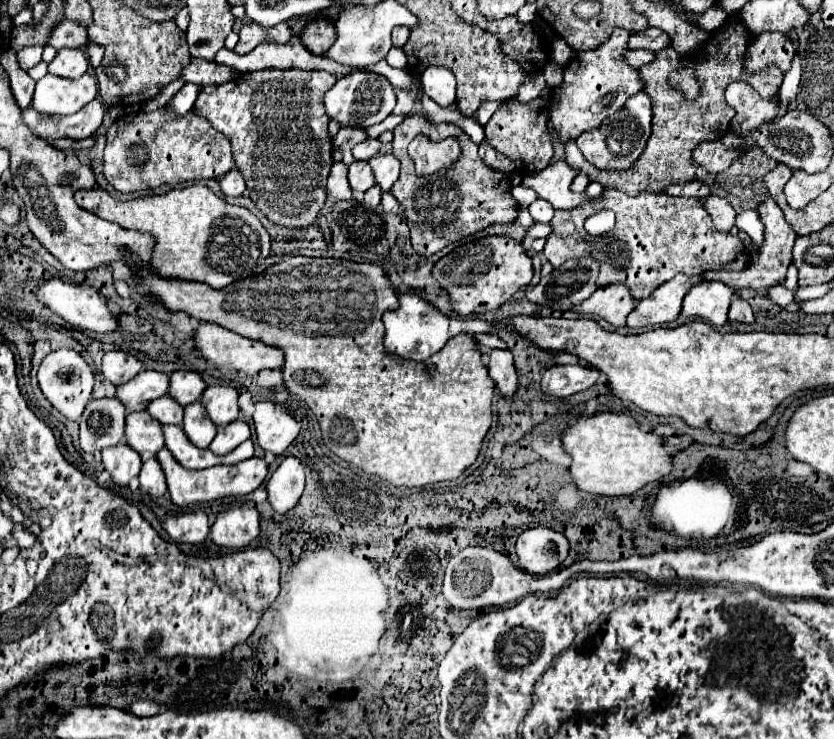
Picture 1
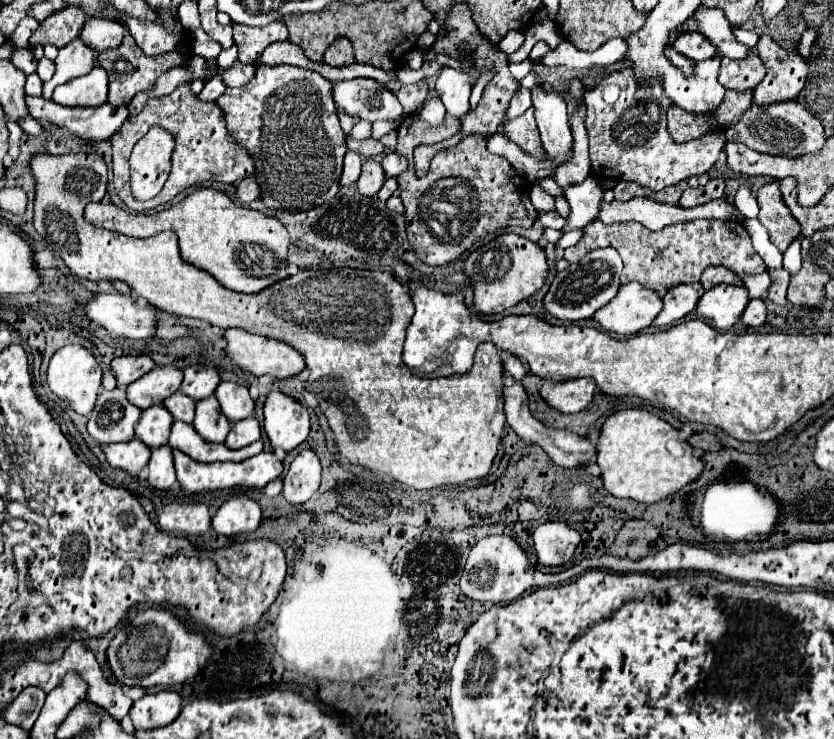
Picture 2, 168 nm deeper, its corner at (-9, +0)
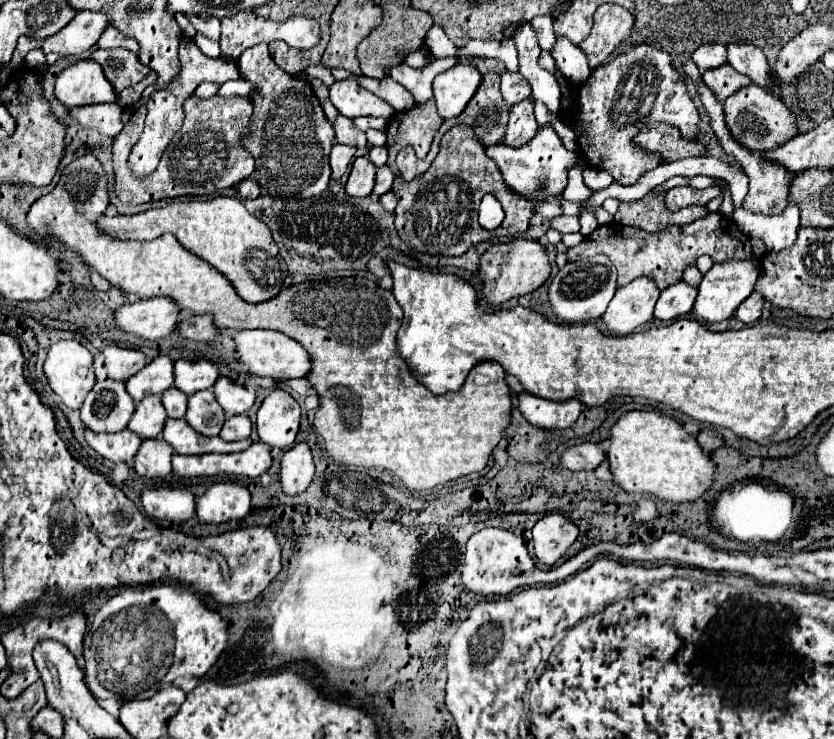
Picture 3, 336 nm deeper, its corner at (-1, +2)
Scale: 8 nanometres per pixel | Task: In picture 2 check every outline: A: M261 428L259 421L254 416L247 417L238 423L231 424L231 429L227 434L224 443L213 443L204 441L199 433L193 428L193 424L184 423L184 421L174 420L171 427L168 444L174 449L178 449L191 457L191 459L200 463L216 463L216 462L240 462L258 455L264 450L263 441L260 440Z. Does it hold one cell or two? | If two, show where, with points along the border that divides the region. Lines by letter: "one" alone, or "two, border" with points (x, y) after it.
A: two, border (259, 440), (254, 440), (236, 449), (229, 448), (223, 443)

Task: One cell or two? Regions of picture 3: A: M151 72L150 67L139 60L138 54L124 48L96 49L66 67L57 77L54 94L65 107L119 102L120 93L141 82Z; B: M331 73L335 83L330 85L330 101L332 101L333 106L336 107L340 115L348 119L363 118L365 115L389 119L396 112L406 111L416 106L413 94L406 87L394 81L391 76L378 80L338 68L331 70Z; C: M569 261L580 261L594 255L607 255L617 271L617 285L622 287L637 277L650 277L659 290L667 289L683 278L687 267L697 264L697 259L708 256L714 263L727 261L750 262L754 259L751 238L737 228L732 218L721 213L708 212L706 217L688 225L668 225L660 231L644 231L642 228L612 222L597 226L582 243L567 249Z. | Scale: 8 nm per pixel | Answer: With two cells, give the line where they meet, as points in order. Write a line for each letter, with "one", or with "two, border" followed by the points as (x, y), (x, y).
A: two, border (87, 56), (100, 66), (104, 76), (118, 96)
B: two, border (335, 81), (345, 78), (356, 80), (362, 86), (383, 98), (395, 112)
C: one

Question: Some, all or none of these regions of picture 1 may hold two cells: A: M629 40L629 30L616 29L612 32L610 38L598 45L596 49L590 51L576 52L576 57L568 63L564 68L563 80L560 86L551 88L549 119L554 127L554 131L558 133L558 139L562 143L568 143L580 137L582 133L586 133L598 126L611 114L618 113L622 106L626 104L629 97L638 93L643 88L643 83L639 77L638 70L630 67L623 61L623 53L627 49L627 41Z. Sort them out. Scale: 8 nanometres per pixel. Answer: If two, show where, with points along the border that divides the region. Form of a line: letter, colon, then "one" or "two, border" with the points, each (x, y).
A: one

